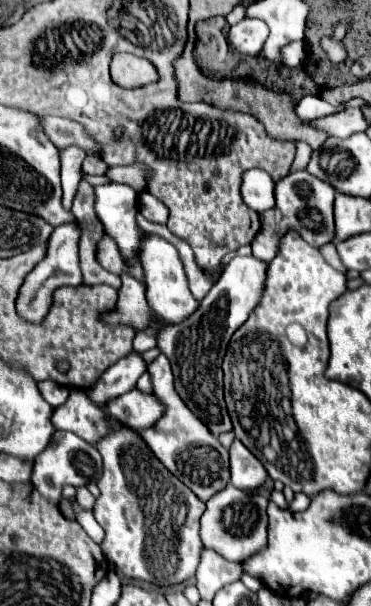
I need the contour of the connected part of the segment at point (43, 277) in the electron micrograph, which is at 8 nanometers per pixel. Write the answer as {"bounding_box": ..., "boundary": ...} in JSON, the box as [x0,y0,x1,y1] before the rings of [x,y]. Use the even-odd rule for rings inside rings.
{"bounding_box":[18,222,84,322],"boundary":[[[76,222],[66,224],[66,226],[58,226],[54,230],[54,234],[50,236],[50,242],[48,242],[46,258],[30,272],[30,276],[26,278],[26,282],[24,282],[24,286],[18,294],[18,314],[22,314],[22,318],[32,320],[32,322],[40,322],[44,318],[44,314],[48,314],[48,308],[50,308],[50,302],[52,302],[52,292],[58,286],[80,286],[80,284],[84,284],[80,260],[78,260],[80,234],[82,234],[82,230]]]}

